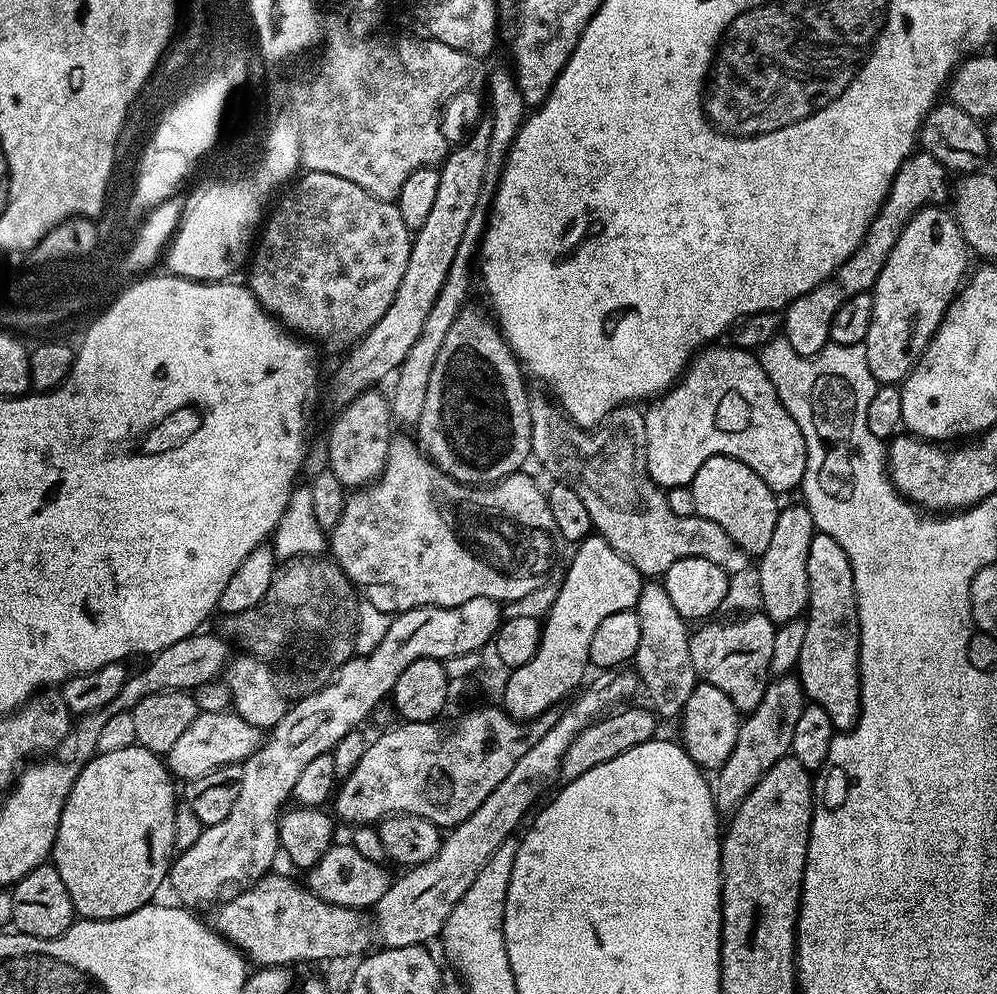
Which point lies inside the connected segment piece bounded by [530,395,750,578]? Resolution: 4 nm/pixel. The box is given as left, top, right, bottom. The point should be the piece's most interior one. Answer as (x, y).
(607, 469)

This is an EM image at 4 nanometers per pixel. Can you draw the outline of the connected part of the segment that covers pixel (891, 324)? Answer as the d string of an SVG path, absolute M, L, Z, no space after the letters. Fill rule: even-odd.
M940 206L919 208L905 222L904 229L898 234L871 291L874 314L863 345L870 374L877 385L899 385L920 361L920 355L931 342L932 335L938 330L946 310L952 305L952 300L969 275L968 256L970 257L970 249L964 243L951 211Z

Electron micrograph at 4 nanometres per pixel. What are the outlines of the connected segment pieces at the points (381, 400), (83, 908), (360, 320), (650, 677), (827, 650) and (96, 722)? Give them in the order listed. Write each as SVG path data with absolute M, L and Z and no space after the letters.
M367 390L350 401L342 411L335 413L332 429L328 432L328 464L327 467L338 478L338 482L348 490L360 490L372 483L384 470L384 463L388 460L388 445L394 439L392 426L394 419L390 413L390 404L380 390Z
M137 743L126 746L126 750L110 750L109 752L93 755L89 760L92 761L84 769L81 767L77 771L76 781L72 784L70 794L64 803L64 809L60 815L58 834L52 847L50 863L58 870L58 874L62 874L62 882L66 882L66 890L70 894L72 907L77 917L86 920L113 920L138 910L143 904L153 903L155 896L152 895L163 884L165 887L166 881L169 879L174 853L177 851L174 842L174 814L178 803L178 788L175 788L177 785L174 783L172 773L168 771L165 761L157 753L141 748Z
M305 171L303 175L287 189L289 192L281 198L280 205L276 209L274 209L275 207L271 209L270 215L254 244L255 255L251 257L246 268L246 273L248 272L246 284L256 295L256 300L265 312L275 316L285 328L293 333L312 342L321 340L324 344L346 344L348 346L367 334L379 322L382 314L386 314L386 310L402 282L402 274L406 274L406 262L410 262L413 233L406 226L406 222L402 222L400 209L393 201L374 198L374 194L362 190L362 186L354 186L354 182L346 182L346 178L338 178L338 174Z
M648 582L641 587L638 594L635 612L638 614L638 627L642 629L638 637L638 650L634 661L634 671L642 685L642 692L648 695L647 703L661 721L675 721L679 717L680 711L686 706L686 698L696 688L698 677L694 670L694 662L690 662L690 628L687 628L685 617L674 610L674 602L670 602L670 594L666 594L663 583Z
M816 532L810 542L810 554L806 558L806 578L808 579L808 606L806 609L806 636L803 639L801 656L798 663L798 676L806 680L841 680L844 684L807 684L803 685L805 697L811 703L822 706L830 718L833 729L853 728L860 717L860 619L856 609L856 591L850 562L846 550L830 538L830 534Z
M201 630L194 635L188 635L186 638L179 639L172 646L163 648L155 653L150 663L144 670L138 674L133 673L123 684L122 690L118 692L118 697L108 702L106 707L97 712L90 712L86 716L79 717L78 732L84 739L84 748L88 754L96 752L96 743L98 734L102 734L102 726L106 726L106 718L114 718L116 714L132 711L144 697L152 693L163 691L187 691L192 692L210 680L216 679L223 673L231 659L232 651L229 641L220 636L219 633Z

